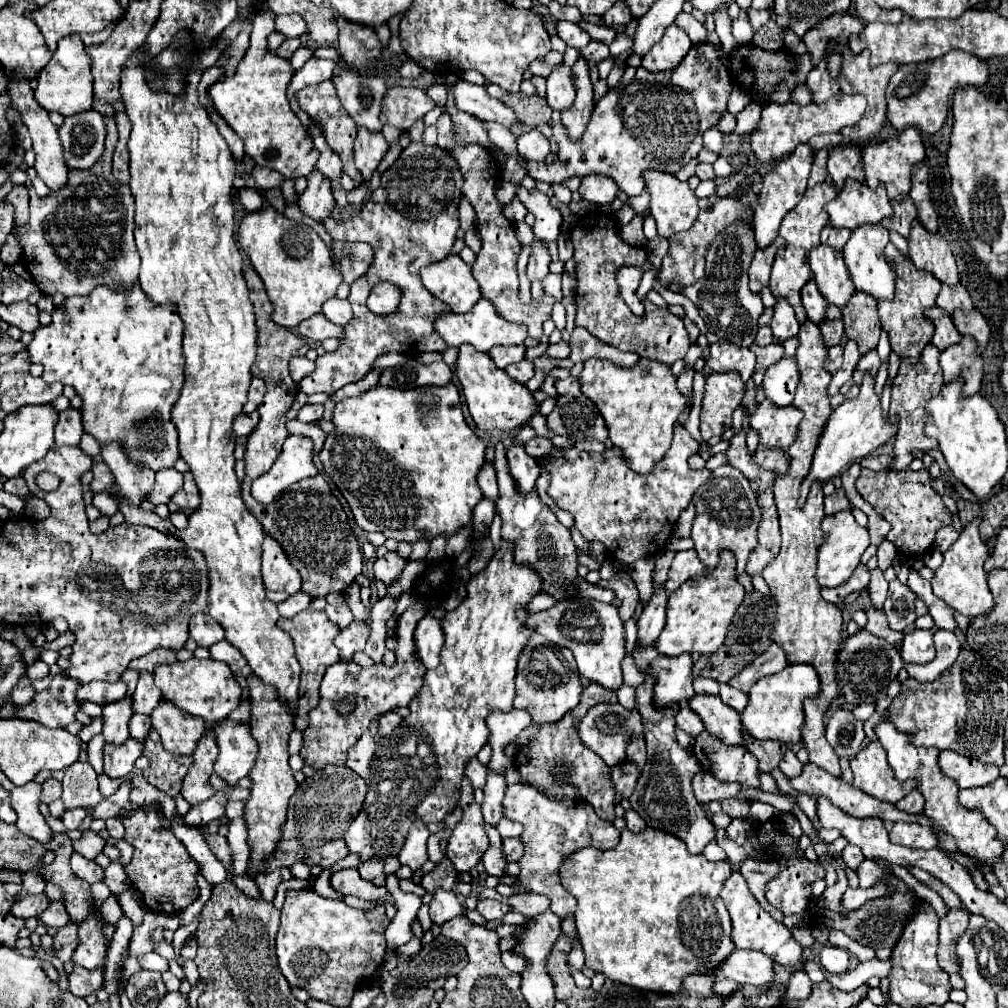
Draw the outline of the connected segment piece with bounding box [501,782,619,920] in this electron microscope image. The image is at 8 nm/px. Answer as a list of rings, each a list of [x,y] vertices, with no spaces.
[[[525,782],[509,784],[505,790],[503,798],[503,816],[507,820],[519,822],[523,826],[521,842],[523,842],[523,856],[519,860],[521,874],[519,882],[513,884],[513,890],[527,890],[533,894],[547,896],[551,900],[551,910],[565,920],[575,912],[575,900],[573,896],[561,886],[559,880],[559,864],[565,854],[571,854],[573,850],[593,846],[599,850],[609,850],[617,846],[619,840],[619,830],[613,826],[613,822],[601,820],[591,804],[585,804],[585,800],[575,798],[575,800],[557,800],[557,798],[547,798],[535,788],[531,788]]]

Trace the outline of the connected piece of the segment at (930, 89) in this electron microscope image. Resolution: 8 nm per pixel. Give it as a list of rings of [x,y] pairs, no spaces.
[[[951,50],[939,60],[901,64],[887,88],[887,120],[895,130],[915,126],[927,134],[935,134],[947,118],[953,92],[961,86],[983,88],[987,80],[989,80],[987,64],[981,58],[961,50]]]

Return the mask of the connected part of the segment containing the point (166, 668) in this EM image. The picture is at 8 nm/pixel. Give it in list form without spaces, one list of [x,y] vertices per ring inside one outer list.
[[[189,658],[185,662],[175,664],[159,664],[153,672],[155,684],[161,688],[163,698],[171,700],[177,708],[203,718],[205,722],[219,722],[225,720],[231,710],[239,706],[241,698],[241,686],[233,678],[233,672],[229,664],[207,658]]]

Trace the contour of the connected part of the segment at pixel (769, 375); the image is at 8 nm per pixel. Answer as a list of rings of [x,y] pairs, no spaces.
[[[781,358],[777,364],[773,364],[763,378],[763,390],[767,400],[771,400],[777,406],[787,406],[793,402],[797,384],[799,384],[799,368],[795,358]]]

